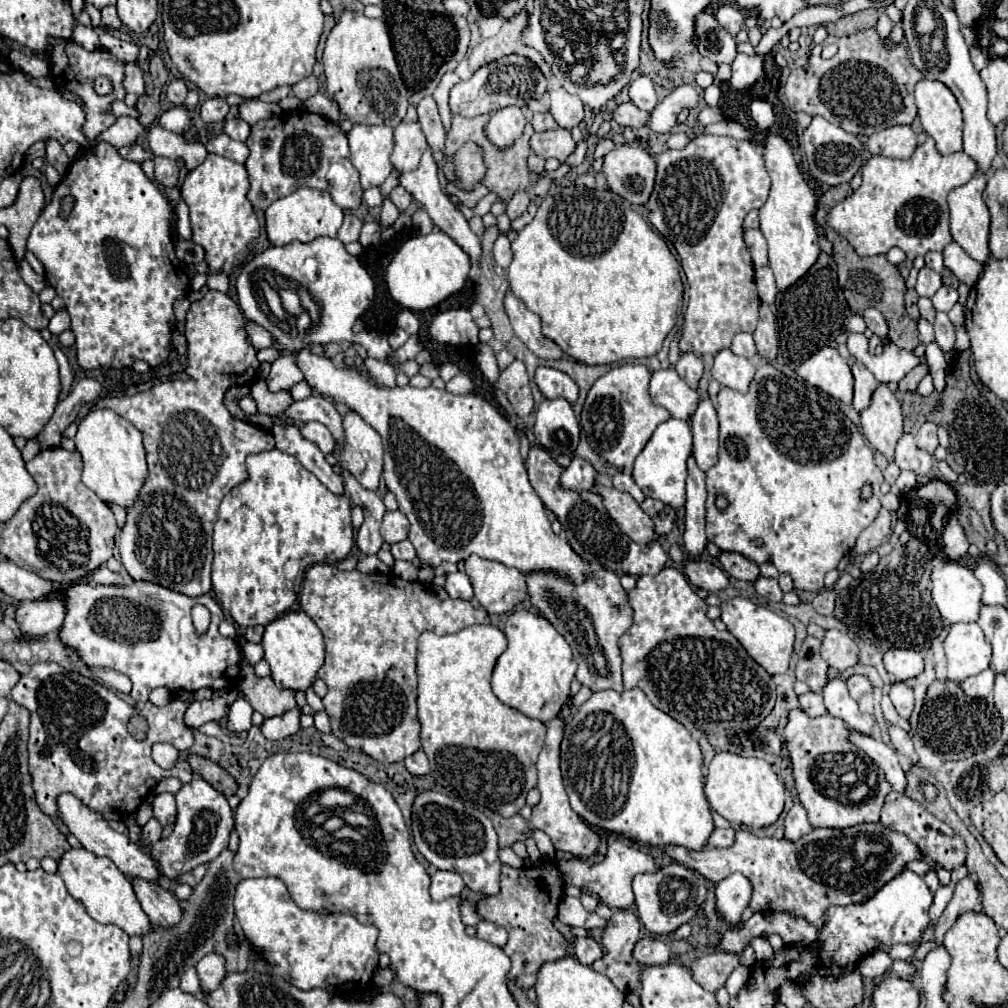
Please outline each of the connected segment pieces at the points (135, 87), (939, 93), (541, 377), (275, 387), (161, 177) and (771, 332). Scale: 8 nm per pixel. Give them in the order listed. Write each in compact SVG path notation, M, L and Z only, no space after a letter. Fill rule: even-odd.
M126 64L126 78L124 78L124 88L126 88L126 106L134 108L138 96L144 94L144 80L142 80L142 70L134 64Z
M924 78L916 84L916 104L922 128L936 140L936 148L942 156L963 149L963 114L955 96L937 80ZM930 112L930 118L922 118Z
M538 366L536 368L536 376L534 376L534 382L536 386L540 388L540 392L546 396L546 398L556 398L556 396L564 396L568 402L576 402L578 398L578 388L576 388L576 382L556 370L556 368L548 368L548 366Z
M282 354L270 370L270 376L266 378L266 384L270 388L270 392L278 392L278 390L290 390L294 384L302 382L304 376L300 372L300 368L294 362L292 354Z
M154 158L156 164L156 180L164 186L164 188L172 188L178 182L178 166L174 160L170 158Z
M768 304L760 306L760 322L754 330L754 342L758 348L758 354L772 362L778 354L778 332L776 332L776 318Z

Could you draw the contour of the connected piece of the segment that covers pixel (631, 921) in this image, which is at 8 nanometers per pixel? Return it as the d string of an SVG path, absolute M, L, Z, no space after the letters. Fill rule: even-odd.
M616 910L612 914L612 918L608 920L606 928L602 930L602 936L600 936L604 956L592 964L592 968L596 972L608 976L612 980L612 984L624 994L630 994L630 992L640 988L642 966L638 962L634 962L634 956L632 956L632 950L634 950L638 940L640 940L640 922L638 922L636 914L632 910Z

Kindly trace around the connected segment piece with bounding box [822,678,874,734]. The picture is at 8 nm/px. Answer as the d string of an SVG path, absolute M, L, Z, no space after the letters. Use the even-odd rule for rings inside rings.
M840 678L828 680L826 686L822 688L822 698L824 698L824 706L826 706L828 714L842 718L852 730L858 730L864 734L872 732L874 716L862 714L858 710L858 704L850 698L844 680L840 680Z

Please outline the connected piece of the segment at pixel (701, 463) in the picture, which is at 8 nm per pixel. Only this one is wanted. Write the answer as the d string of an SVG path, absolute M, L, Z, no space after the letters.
M710 398L702 400L690 422L694 434L694 458L700 470L710 470L718 461L718 418Z

